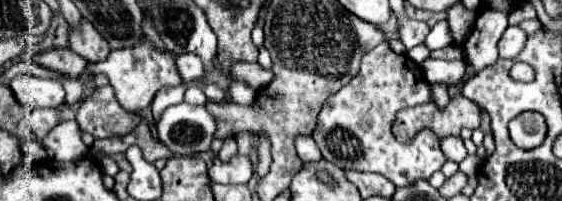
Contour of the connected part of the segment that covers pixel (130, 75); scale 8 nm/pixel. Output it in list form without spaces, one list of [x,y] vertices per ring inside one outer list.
[[[142,42],[140,46],[134,48],[124,48],[124,50],[112,50],[106,60],[88,64],[82,76],[78,80],[88,80],[94,78],[96,74],[106,74],[120,106],[124,106],[130,112],[140,112],[142,108],[152,104],[152,98],[156,92],[164,86],[178,86],[182,84],[182,76],[176,66],[176,54],[168,50],[158,50],[152,42]]]

